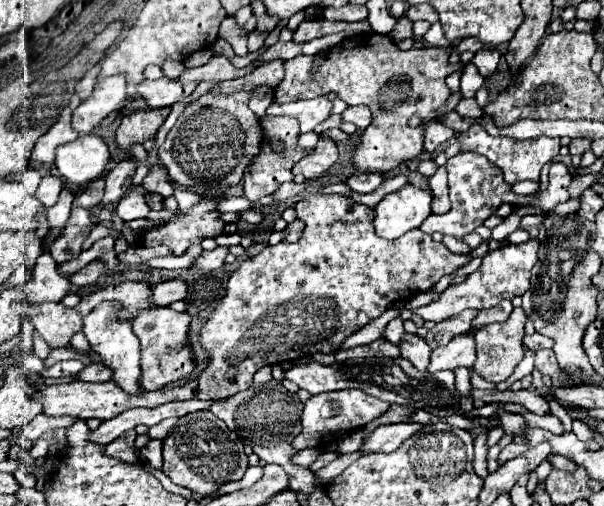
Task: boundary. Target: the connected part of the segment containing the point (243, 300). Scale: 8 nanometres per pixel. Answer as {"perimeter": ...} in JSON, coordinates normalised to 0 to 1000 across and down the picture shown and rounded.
{"perimeter":[[[546,383],[546,387],[503,387],[500,395],[490,399],[490,419],[493,419],[493,431],[507,439],[507,451],[503,451],[503,466],[490,478],[490,482],[457,482],[457,486],[440,486],[427,506],[421,510],[411,510],[404,514],[381,545],[377,553],[377,565],[374,565],[374,581],[371,589],[364,589],[361,605],[354,609],[354,617],[348,621],[341,644],[334,648],[331,656],[331,676],[334,684],[344,692],[348,700],[348,719],[338,735],[331,735],[331,743],[321,751],[321,755],[311,755],[308,763],[281,763],[281,767],[268,767],[268,771],[258,771],[258,775],[235,775],[232,783],[212,783],[209,775],[202,775],[185,751],[179,755],[169,755],[169,759],[152,759],[152,755],[132,755],[132,751],[123,751],[123,755],[113,755],[113,759],[86,759],[86,763],[76,763],[73,771],[60,771],[56,775],[56,791],[70,794],[73,802],[73,818],[76,822],[119,822],[119,826],[162,826],[162,830],[179,830],[179,826],[189,826],[215,806],[225,806],[225,802],[235,802],[235,806],[258,806],[258,802],[268,802],[268,798],[278,798],[278,794],[288,794],[288,791],[354,791],[354,787],[381,787],[387,783],[391,775],[401,775],[407,767],[414,767],[417,759],[417,743],[424,731],[430,731],[434,723],[450,723],[450,719],[467,719],[467,715],[487,715],[487,711],[497,711],[497,708],[510,708],[510,704],[520,704],[523,696],[536,696],[536,700],[546,700],[546,696],[556,696],[570,668],[583,664],[586,656],[593,656],[599,644],[606,644],[609,636],[616,636],[619,628],[626,628],[629,621],[636,621],[642,613],[642,605],[649,597],[659,597],[659,593],[672,593],[672,589],[685,589],[689,581],[695,577],[709,577],[732,545],[738,542],[748,542],[755,538],[762,526],[775,522],[781,510],[778,502],[748,502],[738,486],[732,486],[732,478],[719,478],[709,462],[699,462],[692,451],[672,458],[669,466],[662,466],[659,474],[636,474],[629,466],[623,466],[619,458],[619,447],[616,447],[616,411],[609,407],[599,407],[599,403],[589,403],[583,399],[579,391],[573,387],[563,387],[563,383]]]}

